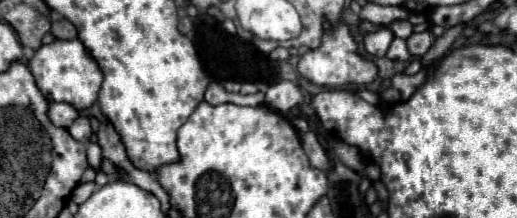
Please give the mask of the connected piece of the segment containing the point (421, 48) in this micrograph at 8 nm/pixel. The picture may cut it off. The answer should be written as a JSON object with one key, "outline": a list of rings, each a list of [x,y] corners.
{"outline":[[[420,32],[420,34],[412,34],[406,42],[408,42],[408,50],[412,56],[424,56],[434,40],[436,38],[432,32]]]}

